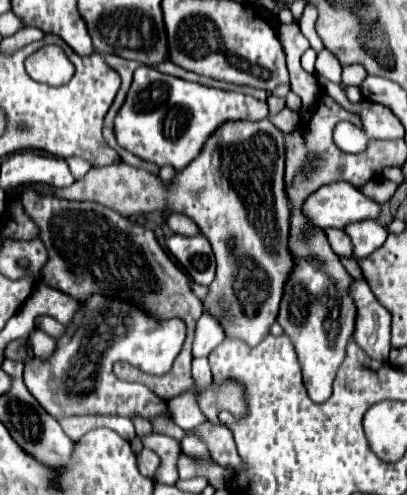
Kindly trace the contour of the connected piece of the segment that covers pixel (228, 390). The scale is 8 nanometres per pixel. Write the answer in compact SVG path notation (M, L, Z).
M228 382L226 386L210 386L206 392L200 394L200 410L204 412L204 416L208 420L212 420L214 424L218 424L218 410L230 410L236 416L244 414L244 400L242 400L242 390Z

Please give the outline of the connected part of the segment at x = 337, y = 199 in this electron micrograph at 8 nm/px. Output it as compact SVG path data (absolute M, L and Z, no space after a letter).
M336 182L312 192L302 204L302 214L318 228L344 228L348 222L376 220L380 204L352 184Z

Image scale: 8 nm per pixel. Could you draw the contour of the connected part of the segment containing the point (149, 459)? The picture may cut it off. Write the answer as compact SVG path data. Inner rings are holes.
M142 448L140 450L140 454L138 454L138 468L140 468L140 472L144 476L152 478L156 468L158 468L158 464L160 464L160 458L150 448Z

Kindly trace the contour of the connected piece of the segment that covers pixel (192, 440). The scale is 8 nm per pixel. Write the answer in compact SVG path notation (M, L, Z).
M192 434L186 436L180 444L182 444L182 452L188 452L188 454L192 454L192 456L200 456L200 458L208 458L208 456L210 456L206 444L204 444L200 438L192 436Z

